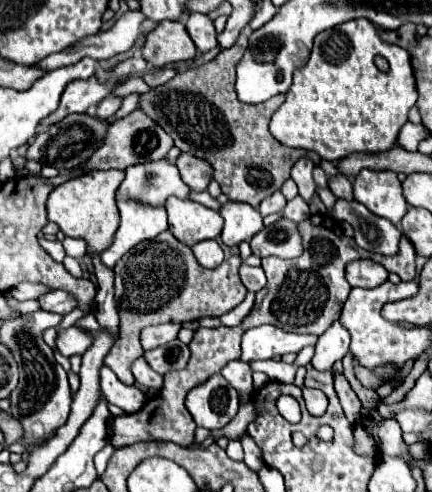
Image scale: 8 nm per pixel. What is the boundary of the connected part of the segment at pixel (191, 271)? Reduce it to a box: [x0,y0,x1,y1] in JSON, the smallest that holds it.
[105,231,247,385]

